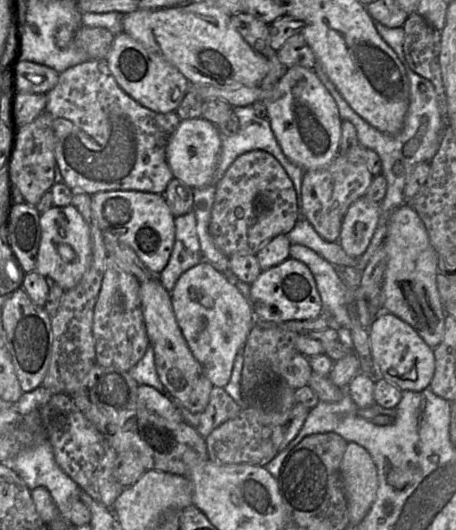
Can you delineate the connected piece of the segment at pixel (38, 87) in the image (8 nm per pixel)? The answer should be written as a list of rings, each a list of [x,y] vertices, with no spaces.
[[[19,60],[16,66],[16,82],[19,93],[47,93],[58,83],[60,73],[34,63]]]

